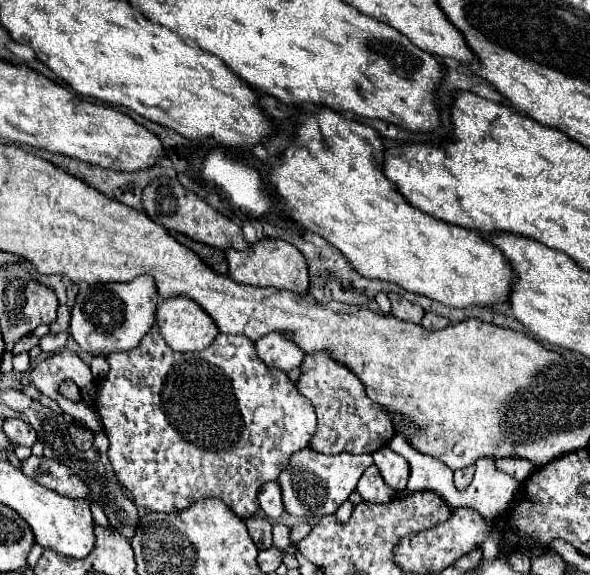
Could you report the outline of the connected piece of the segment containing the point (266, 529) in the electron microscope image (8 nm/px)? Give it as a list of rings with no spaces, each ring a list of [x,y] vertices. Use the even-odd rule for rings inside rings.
[[[259,516],[247,518],[245,524],[259,550],[265,550],[271,546],[271,522],[267,518],[259,518]]]

